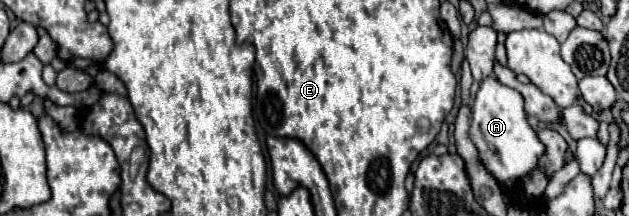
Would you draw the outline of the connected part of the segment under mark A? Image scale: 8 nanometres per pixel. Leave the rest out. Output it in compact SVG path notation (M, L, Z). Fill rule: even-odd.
M486 77L480 81L480 89L472 105L470 139L474 141L478 157L488 169L488 173L500 185L504 185L510 195L520 189L516 187L516 183L520 183L522 177L538 169L538 161L546 151L544 143L538 139L536 131L526 121L522 95L516 89L502 85L496 77Z

